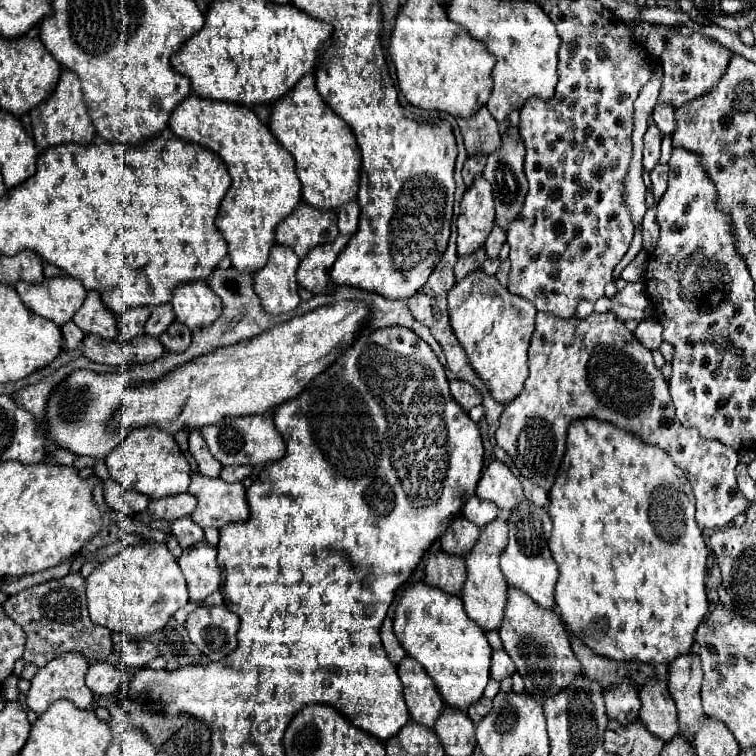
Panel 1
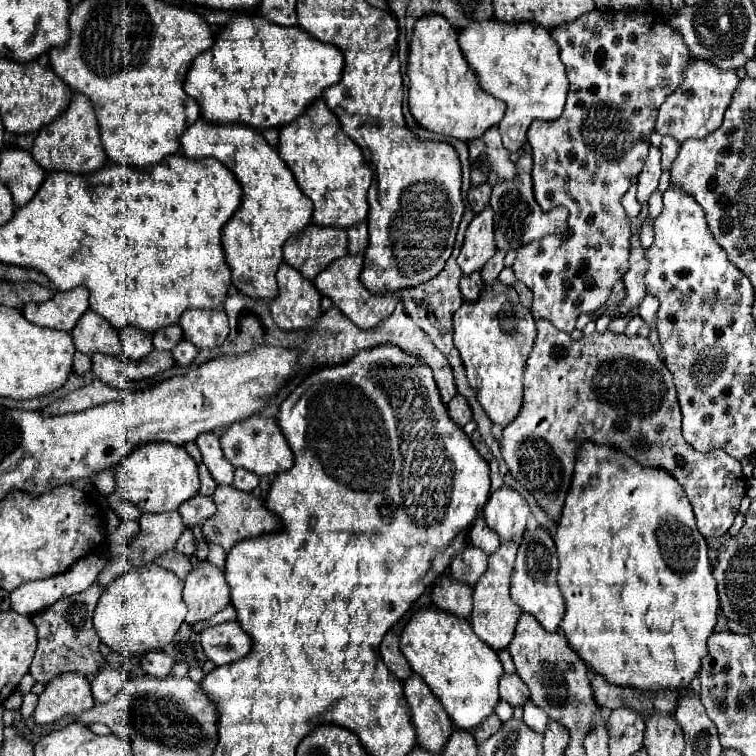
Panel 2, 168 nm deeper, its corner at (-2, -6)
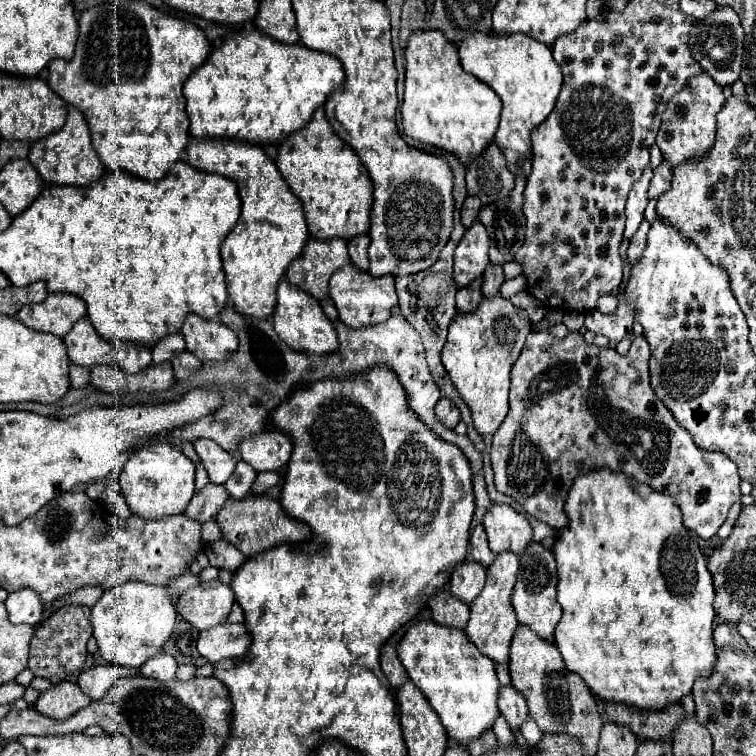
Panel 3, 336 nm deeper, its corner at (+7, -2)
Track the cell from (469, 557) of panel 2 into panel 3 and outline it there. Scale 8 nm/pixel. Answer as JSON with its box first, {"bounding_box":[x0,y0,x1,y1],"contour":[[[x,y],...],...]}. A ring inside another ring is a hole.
{"bounding_box":[450,560,486,604],"contour":[[[468,560],[454,570],[450,578],[450,592],[464,604],[470,604],[484,588],[484,582],[486,582],[486,570],[480,568],[480,564]]]}

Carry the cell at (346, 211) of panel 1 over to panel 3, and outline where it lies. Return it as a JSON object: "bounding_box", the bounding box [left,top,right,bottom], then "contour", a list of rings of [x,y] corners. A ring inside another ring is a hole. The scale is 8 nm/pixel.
{"bounding_box":[348,234,370,272],"contour":[[[362,234],[362,236],[356,236],[348,242],[348,252],[352,256],[352,264],[362,270],[362,272],[368,272],[368,244],[370,244],[370,238],[368,234]]]}

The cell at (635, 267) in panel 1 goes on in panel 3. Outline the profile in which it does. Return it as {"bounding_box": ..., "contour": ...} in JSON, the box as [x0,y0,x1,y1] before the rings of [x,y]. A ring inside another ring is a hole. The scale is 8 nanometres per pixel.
{"bounding_box":[490,330,742,540],"contour":[[[548,330],[530,332],[520,358],[512,366],[510,412],[492,438],[490,462],[496,490],[512,496],[530,516],[552,524],[556,530],[564,530],[568,526],[564,500],[572,482],[580,474],[608,468],[612,472],[624,472],[656,492],[670,494],[682,512],[684,526],[700,538],[710,540],[724,524],[730,506],[742,496],[738,468],[718,452],[708,454],[696,448],[692,436],[652,392],[648,360],[650,346],[644,336],[634,338],[630,352],[620,356],[614,348],[586,344],[578,332],[570,332],[564,339],[554,338]]]}

